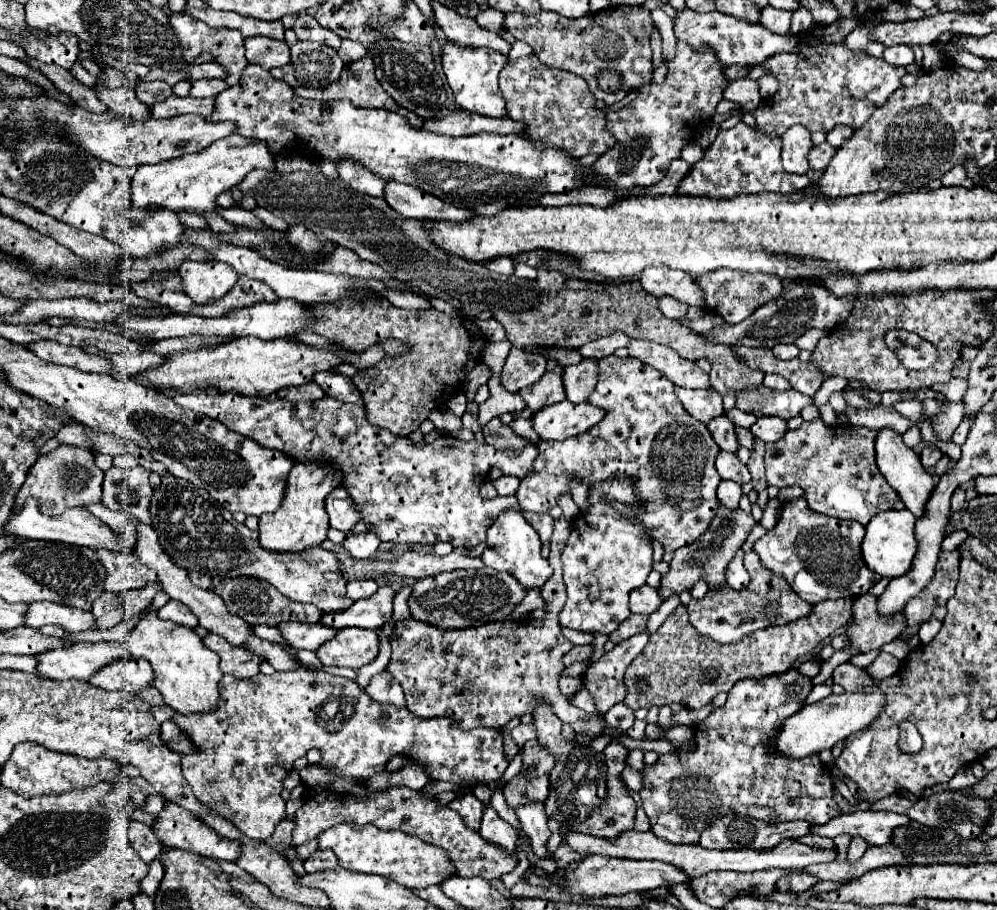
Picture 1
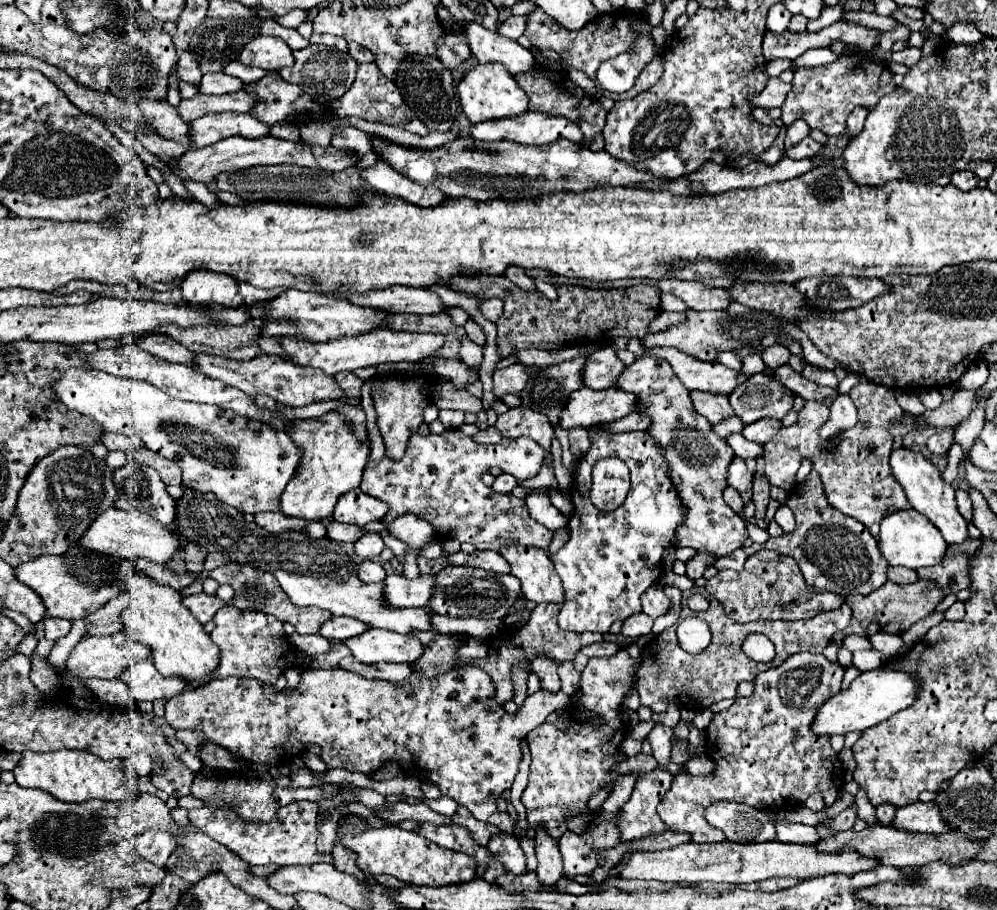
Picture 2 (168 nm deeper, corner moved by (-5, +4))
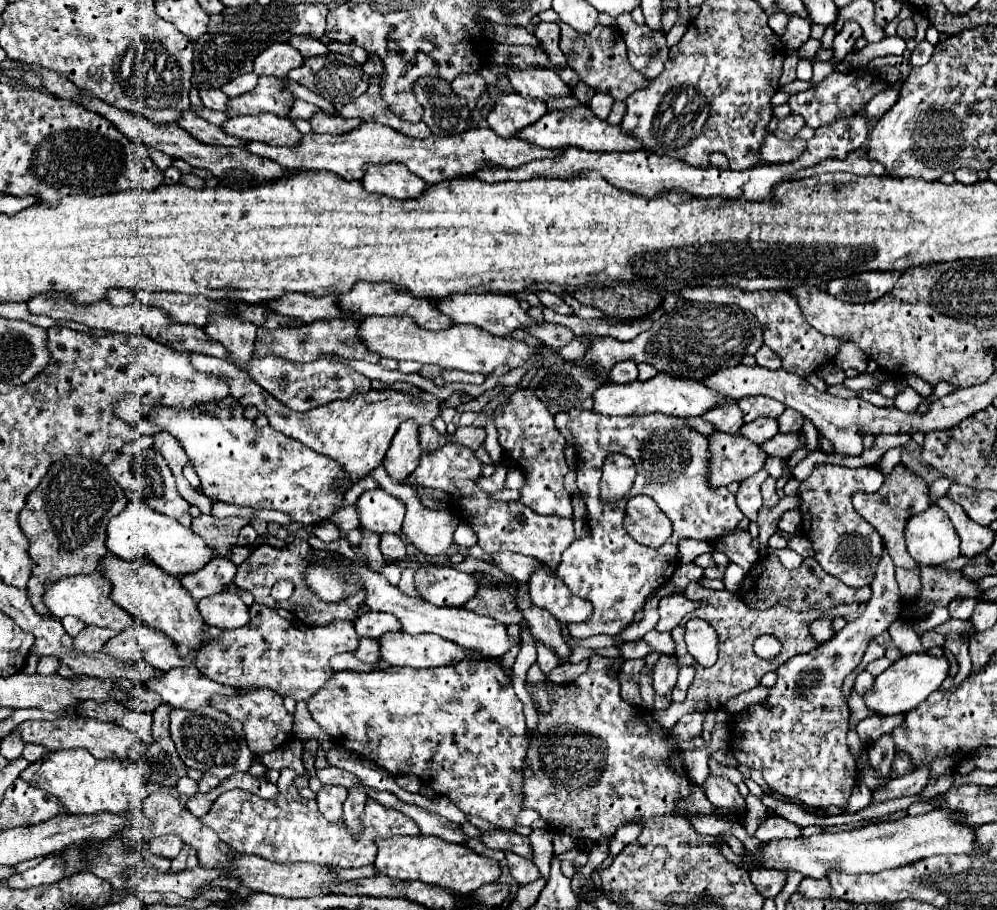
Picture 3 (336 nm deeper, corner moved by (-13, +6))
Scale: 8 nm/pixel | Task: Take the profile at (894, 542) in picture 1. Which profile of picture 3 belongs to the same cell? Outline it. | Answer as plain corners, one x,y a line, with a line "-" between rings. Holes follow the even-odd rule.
930,505
924,513
912,515
904,527
908,553
920,565
938,567
950,559
960,557
960,539
952,529
948,515

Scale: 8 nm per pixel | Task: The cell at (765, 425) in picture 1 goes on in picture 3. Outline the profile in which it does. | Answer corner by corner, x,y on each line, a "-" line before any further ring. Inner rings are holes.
756,419
752,423
744,423
740,433
748,437
752,443
760,445
778,433
778,421
776,419

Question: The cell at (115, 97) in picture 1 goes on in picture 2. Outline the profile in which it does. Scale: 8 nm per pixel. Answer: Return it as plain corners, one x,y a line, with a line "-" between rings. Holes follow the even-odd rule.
142,99
140,111
148,119
148,123
156,129
158,135
162,135
164,139
172,139
176,143
182,143
186,149
190,149
188,147
188,127
190,127
190,123
180,119
176,107
172,107
168,101

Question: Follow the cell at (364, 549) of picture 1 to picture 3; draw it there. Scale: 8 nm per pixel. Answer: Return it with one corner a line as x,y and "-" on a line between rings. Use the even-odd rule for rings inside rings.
382,533
380,535
380,551
386,559
402,561
406,557
406,543
396,533

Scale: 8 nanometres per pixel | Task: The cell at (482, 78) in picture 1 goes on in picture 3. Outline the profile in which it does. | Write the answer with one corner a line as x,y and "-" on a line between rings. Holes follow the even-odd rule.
498,93
494,107
488,111
488,125
500,137
514,137
516,131
532,125
548,113
542,101
528,101
520,93

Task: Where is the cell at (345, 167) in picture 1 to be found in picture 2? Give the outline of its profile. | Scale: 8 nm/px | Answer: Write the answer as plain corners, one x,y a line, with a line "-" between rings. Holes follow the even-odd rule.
344,125
340,129
334,131
334,137
332,137
332,145
334,147
346,147
346,149
354,149
358,155
360,155
360,165
358,169
366,169
366,167
372,167
378,157
372,153
370,149
370,135
366,135
364,131
356,129
356,127
350,127
350,125

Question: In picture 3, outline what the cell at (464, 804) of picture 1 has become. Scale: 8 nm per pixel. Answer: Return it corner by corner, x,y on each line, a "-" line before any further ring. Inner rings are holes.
492,829
492,831
482,831
480,841
488,849
500,849
500,851
514,851
522,857
532,859
532,849
528,837
522,837
520,833
506,831
506,829

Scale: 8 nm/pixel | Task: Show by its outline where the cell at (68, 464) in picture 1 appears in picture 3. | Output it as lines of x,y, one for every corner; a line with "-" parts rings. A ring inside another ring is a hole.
70,455
50,465
46,477
40,481
40,485
26,497
26,505
20,511
20,529
28,539
28,555
32,559
32,575
28,581
28,599
40,613
48,613
42,605
42,593
44,593
44,581
46,579
60,579
68,575
78,573
92,573
100,557
108,553
104,549
104,531
108,519
112,519
116,513
120,513
128,505
128,497
124,495
122,487
112,479
112,475
106,471
106,465
82,455

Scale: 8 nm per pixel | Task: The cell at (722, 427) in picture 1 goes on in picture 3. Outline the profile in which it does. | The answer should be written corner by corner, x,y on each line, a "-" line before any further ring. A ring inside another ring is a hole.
778,433
776,437
764,441
760,445
760,449
768,455
768,457
790,457
800,445
796,445
796,437
792,435
784,435
784,433

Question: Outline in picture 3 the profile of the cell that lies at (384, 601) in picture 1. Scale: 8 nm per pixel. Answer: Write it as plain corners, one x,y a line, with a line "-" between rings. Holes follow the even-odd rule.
430,567
420,571
416,579
416,591
432,605
464,605
472,595
476,595
476,589
476,579
454,567

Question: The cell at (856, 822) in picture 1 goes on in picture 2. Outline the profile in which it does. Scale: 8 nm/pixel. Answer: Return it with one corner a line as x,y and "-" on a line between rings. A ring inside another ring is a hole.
934,801
928,803
912,803
896,809
896,819
892,823
898,829
906,829
912,833
948,833
950,825
944,821
938,805

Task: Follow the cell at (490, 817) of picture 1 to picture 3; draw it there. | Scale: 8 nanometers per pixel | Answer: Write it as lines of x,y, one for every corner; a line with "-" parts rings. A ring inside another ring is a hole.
506,851
506,861
508,861
508,869
518,885
528,885
540,877
540,871
532,861
528,861
512,851

